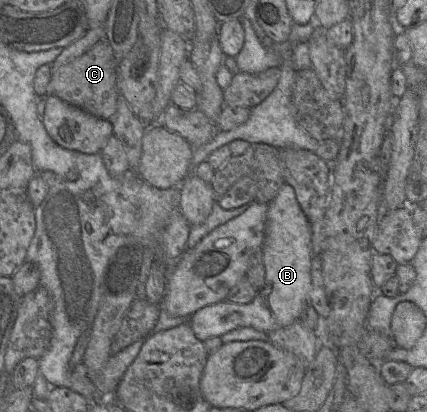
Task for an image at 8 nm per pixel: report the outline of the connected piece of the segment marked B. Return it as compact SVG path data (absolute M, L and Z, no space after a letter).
M284 183L268 204L265 238L262 246L265 283L252 302L244 305L219 302L206 306L189 318L189 324L202 342L240 328L253 328L264 333L283 328L299 320L308 302L311 286L311 228L301 209L294 188Z

